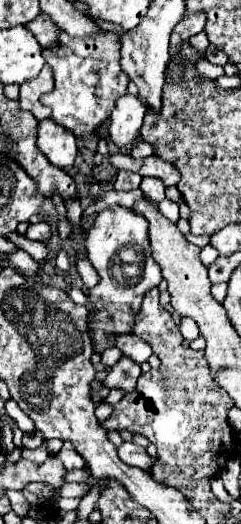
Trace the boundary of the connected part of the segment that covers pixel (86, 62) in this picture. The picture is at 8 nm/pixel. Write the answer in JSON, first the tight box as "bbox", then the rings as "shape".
{"bbox":[41,32,129,138],"shape":[[[61,32],[59,42],[57,50],[43,50],[43,58],[55,74],[55,88],[51,94],[45,94],[41,102],[53,110],[51,118],[55,122],[73,130],[77,138],[87,138],[111,116],[117,98],[127,92],[129,78],[121,70],[119,38],[113,32],[103,32],[99,38],[71,38]]]}

